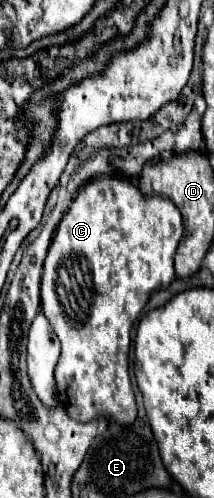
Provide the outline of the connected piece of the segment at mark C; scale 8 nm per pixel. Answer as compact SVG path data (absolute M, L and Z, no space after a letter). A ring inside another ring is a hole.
M108 175L104 179L86 183L80 189L78 197L72 201L72 205L66 211L66 215L62 217L62 221L60 221L60 225L56 229L56 235L52 239L52 245L48 249L48 255L44 259L44 273L42 273L42 285L40 285L40 307L42 307L42 313L46 313L46 319L50 319L50 327L54 329L56 337L62 343L62 353L60 353L60 359L56 363L58 401L74 421L86 423L86 421L94 421L98 417L104 417L104 419L116 421L120 425L134 423L134 419L136 419L136 399L134 399L134 391L132 391L132 383L130 383L130 371L128 371L130 331L132 331L132 325L134 325L136 317L140 315L140 311L148 303L150 295L154 291L158 291L158 289L166 289L170 285L170 281L174 279L174 253L176 253L178 241L182 237L182 231L184 231L184 227L182 227L180 211L170 199L164 199L160 195L144 197L140 193L140 189L132 181L128 181L124 177L118 177L118 175Z

